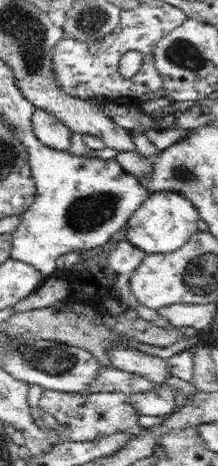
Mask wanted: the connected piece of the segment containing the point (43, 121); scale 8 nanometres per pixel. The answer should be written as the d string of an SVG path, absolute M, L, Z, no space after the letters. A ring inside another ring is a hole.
M41 108L32 113L32 128L35 137L50 148L67 151L71 145L72 132L68 125Z

